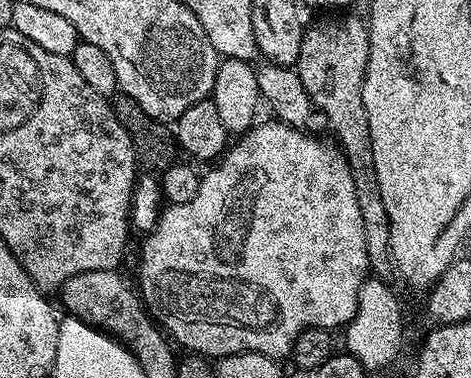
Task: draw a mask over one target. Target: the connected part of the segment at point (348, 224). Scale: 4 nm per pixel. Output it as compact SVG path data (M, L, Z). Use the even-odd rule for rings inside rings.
M271 121L257 122L249 131L245 131L225 150L218 162L200 176L198 193L190 197L194 205L186 206L184 213L178 213L178 237L172 237L172 253L170 261L138 261L140 271L139 294L148 309L148 314L177 344L181 343L188 353L205 357L223 357L225 355L241 355L249 351L265 355L280 361L291 356L292 346L298 336L308 327L335 329L343 328L358 309L359 290L370 272L367 259L366 232L362 223L362 212L355 192L354 177L339 146L331 147L323 143L315 134L299 131L289 123Z

